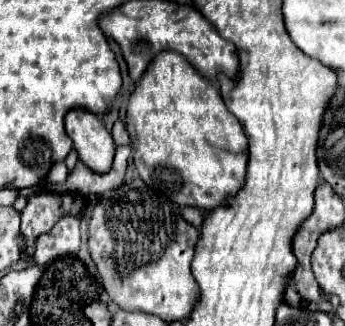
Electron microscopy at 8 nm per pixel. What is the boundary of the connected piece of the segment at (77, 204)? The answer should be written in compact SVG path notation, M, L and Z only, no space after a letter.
M38 194L30 198L28 206L22 210L22 226L20 232L26 238L26 252L34 254L34 240L50 232L52 226L62 216L82 216L84 214L84 198L78 194Z

